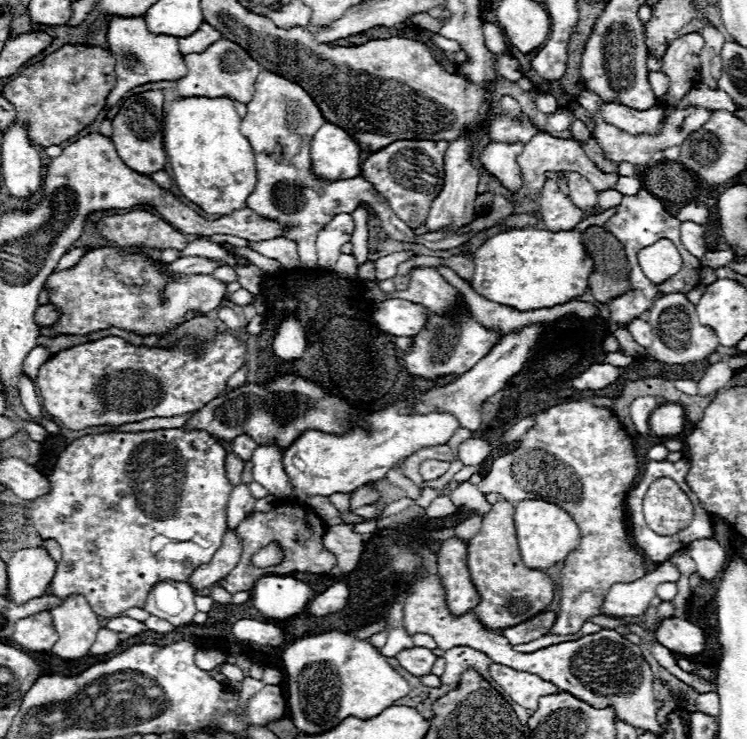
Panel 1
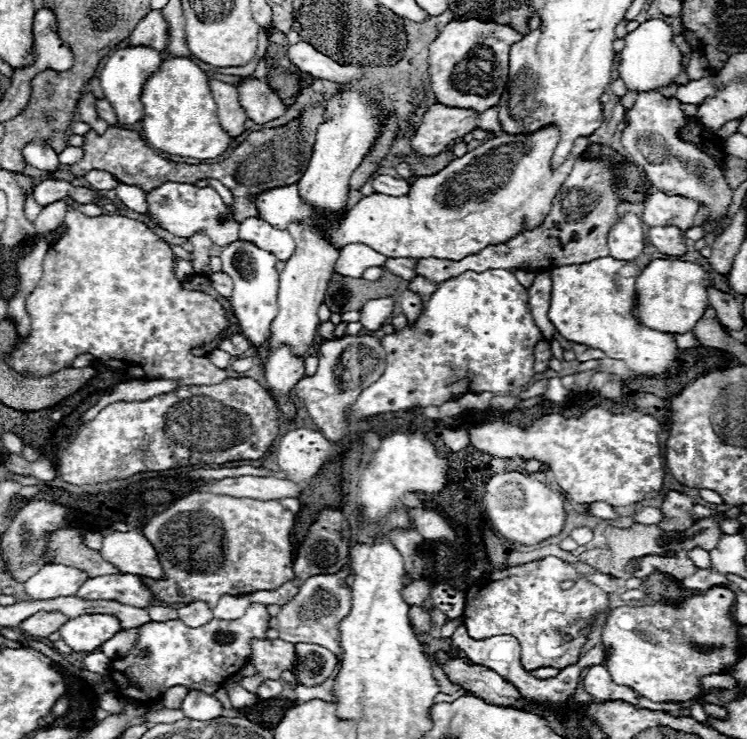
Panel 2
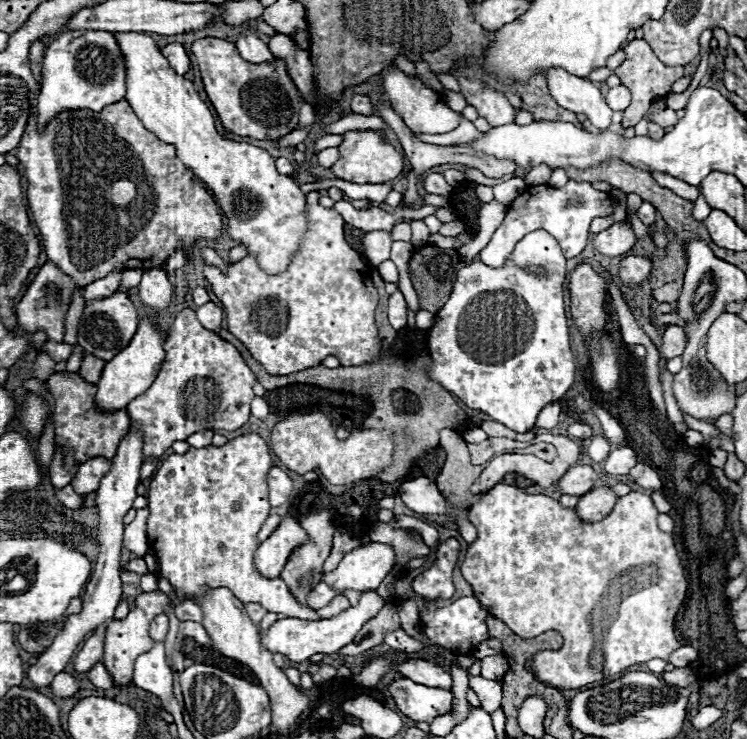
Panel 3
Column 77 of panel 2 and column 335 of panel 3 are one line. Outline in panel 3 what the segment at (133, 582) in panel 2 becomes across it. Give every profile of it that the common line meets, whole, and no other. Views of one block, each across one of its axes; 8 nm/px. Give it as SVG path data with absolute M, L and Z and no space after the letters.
M320 582L314 590L308 592L306 602L310 608L324 608L324 604L328 604L328 600L332 600L332 596L336 596L336 592L332 592L324 582Z

